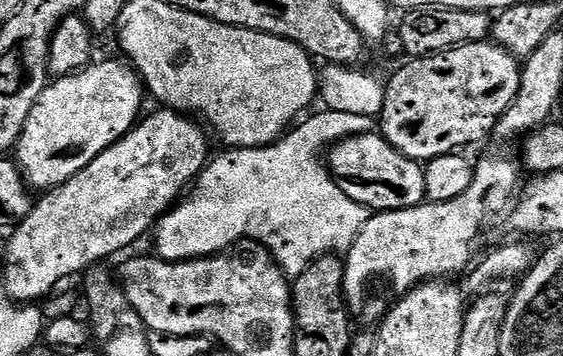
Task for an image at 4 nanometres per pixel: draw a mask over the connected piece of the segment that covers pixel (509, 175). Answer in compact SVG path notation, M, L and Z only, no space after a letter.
M486 155L482 160L477 160L472 185L468 185L468 189L464 189L464 193L460 193L460 197L456 197L452 201L440 201L439 203L427 201L419 207L371 214L367 218L364 229L360 229L356 241L344 255L346 273L343 290L346 293L347 304L354 305L354 303L364 302L366 290L377 279L387 279L392 290L398 291L397 293L405 293L411 291L419 283L442 281L447 277L454 277L457 271L464 270L463 272L465 272L471 266L470 258L474 255L474 246L477 245L478 238L481 237L482 230L486 227L486 222L493 215L500 214L502 210L505 212L515 202L516 196L519 194L524 171L519 160L515 156L514 159L510 155Z

